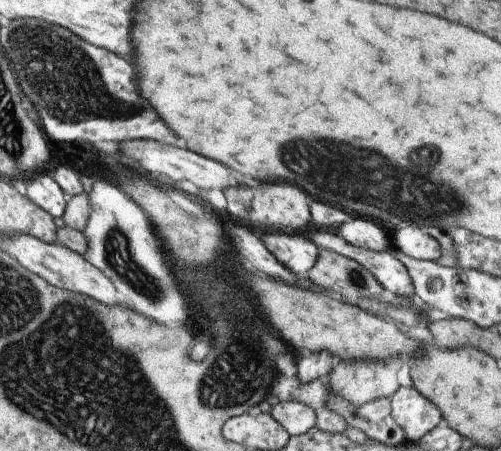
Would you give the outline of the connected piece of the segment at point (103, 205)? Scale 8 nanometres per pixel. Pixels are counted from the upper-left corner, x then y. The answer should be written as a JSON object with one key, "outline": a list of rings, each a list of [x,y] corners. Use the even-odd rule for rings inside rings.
{"outline":[[[106,179],[93,180],[87,197],[89,216],[81,230],[86,241],[82,259],[110,279],[122,303],[132,311],[138,311],[158,324],[180,325],[188,315],[186,301],[168,273],[162,243],[152,231],[144,211]]]}

